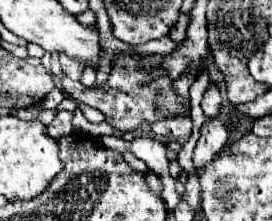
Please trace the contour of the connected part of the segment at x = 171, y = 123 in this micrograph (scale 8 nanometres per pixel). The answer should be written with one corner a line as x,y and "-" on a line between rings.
190,116
163,119
163,121
157,121
157,123
149,125
149,129
163,141
183,141
191,135
192,127

